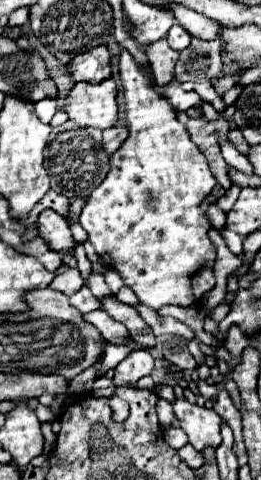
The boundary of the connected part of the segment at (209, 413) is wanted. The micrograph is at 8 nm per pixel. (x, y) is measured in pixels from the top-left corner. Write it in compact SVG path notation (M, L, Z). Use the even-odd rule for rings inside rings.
M178 398L174 400L174 414L180 420L180 428L188 434L188 440L196 450L204 450L206 446L216 448L220 444L222 418L212 408L192 404L186 398Z

